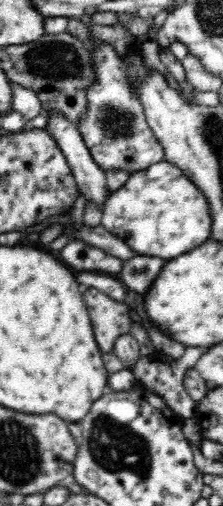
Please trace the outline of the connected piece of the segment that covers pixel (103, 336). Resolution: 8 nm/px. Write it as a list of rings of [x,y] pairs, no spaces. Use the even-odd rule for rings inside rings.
[[[94,287],[84,294],[84,300],[90,312],[99,350],[102,353],[113,352],[116,338],[129,333],[130,322],[132,322],[130,307]]]

